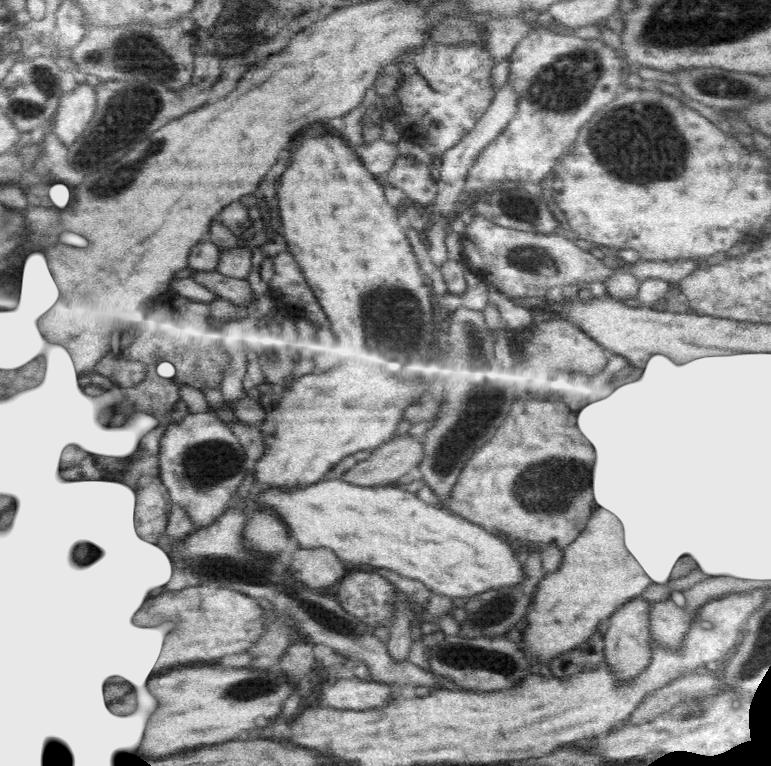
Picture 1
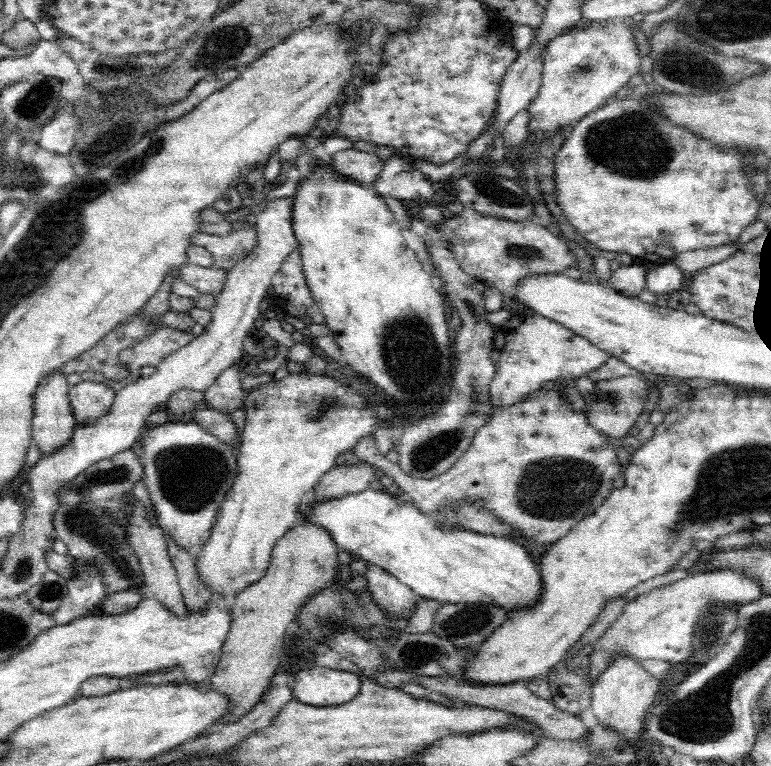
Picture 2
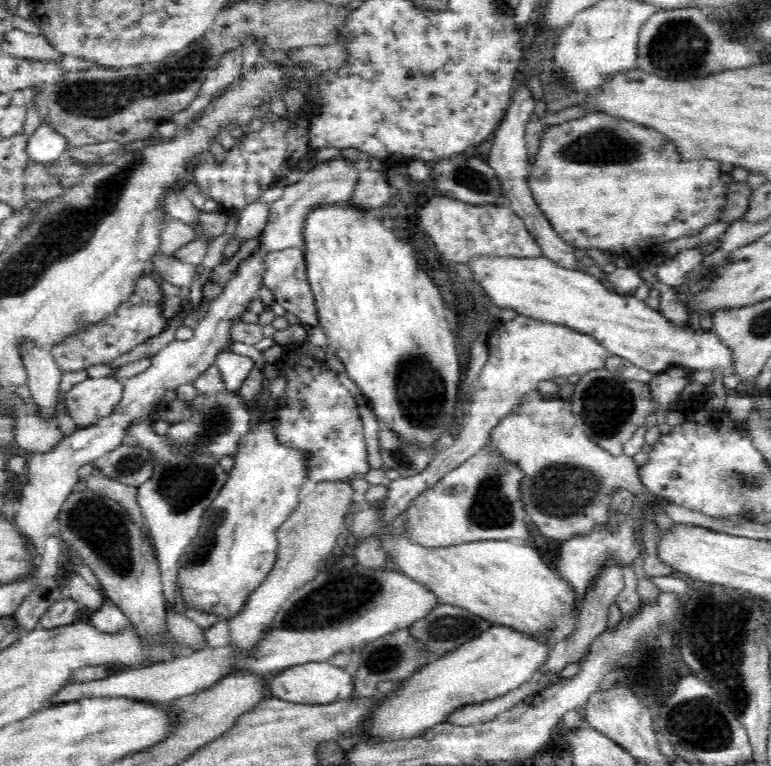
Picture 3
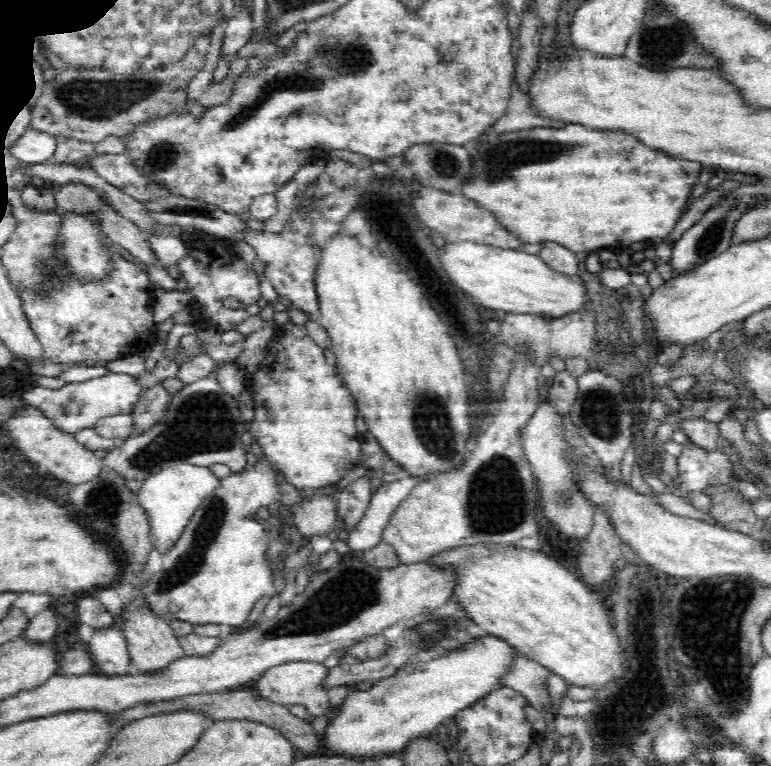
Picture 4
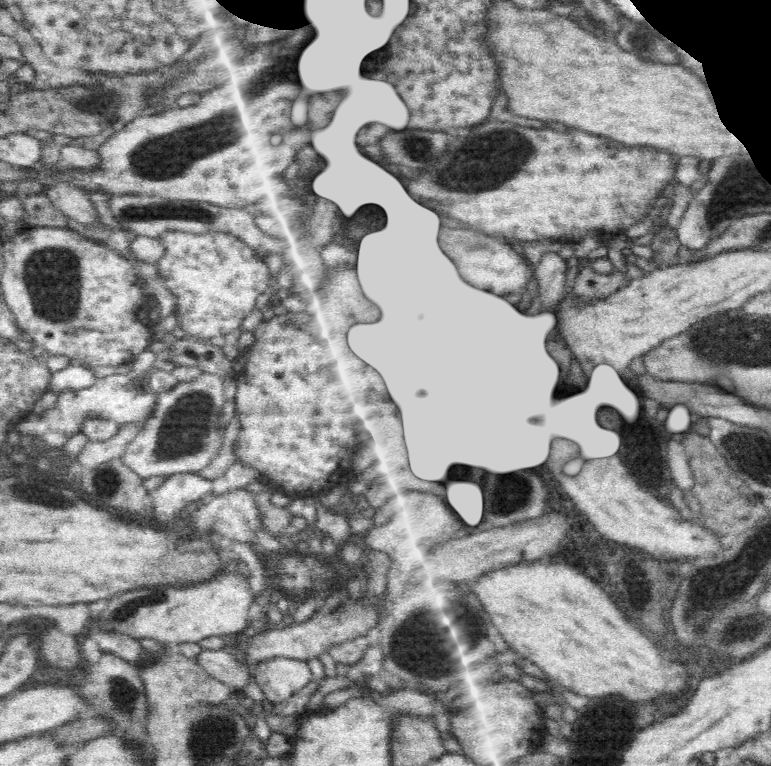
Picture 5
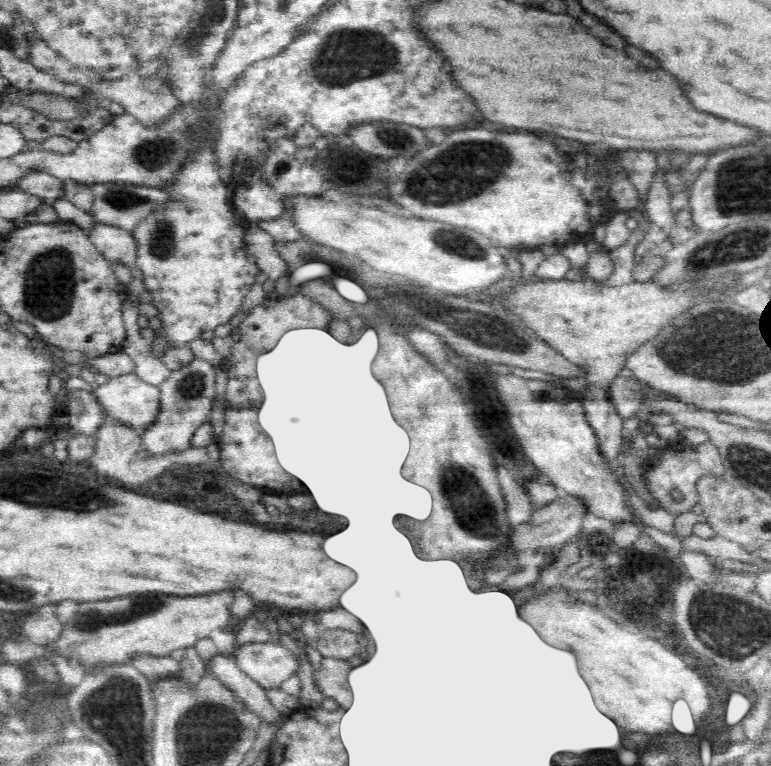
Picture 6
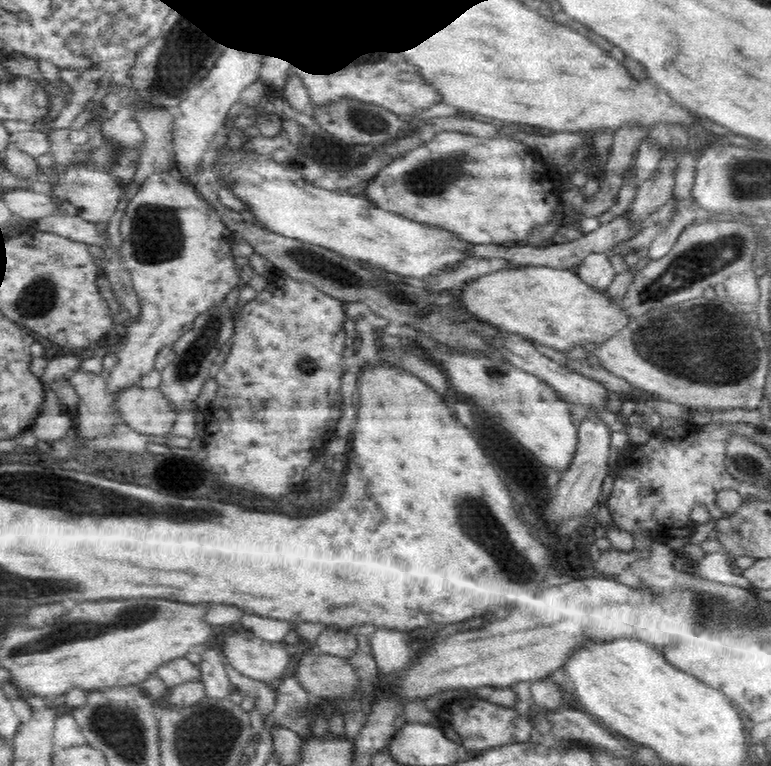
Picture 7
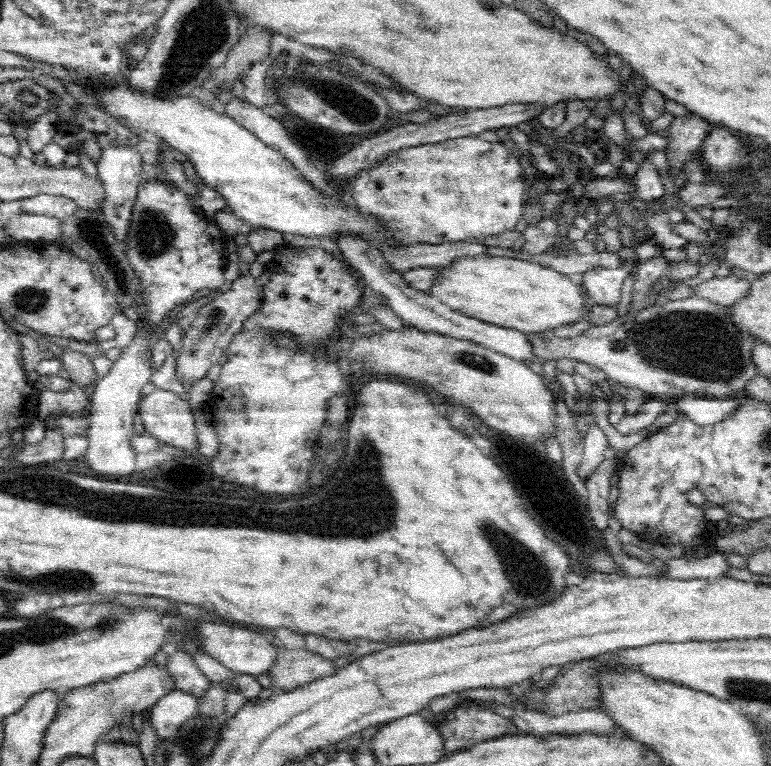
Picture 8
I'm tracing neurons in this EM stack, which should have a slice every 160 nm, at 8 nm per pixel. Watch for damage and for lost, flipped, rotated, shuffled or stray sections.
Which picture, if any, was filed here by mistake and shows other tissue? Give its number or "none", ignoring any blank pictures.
none

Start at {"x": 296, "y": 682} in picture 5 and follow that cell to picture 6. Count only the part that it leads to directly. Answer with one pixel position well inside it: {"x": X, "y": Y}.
{"x": 269, "y": 665}

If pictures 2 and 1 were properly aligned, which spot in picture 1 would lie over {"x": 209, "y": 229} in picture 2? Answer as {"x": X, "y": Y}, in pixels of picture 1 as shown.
{"x": 203, "y": 228}

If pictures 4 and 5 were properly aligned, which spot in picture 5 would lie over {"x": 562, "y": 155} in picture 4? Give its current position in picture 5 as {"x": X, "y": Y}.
{"x": 560, "y": 150}

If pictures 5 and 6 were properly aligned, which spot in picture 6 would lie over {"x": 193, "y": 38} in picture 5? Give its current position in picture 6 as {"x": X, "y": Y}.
{"x": 190, "y": 33}

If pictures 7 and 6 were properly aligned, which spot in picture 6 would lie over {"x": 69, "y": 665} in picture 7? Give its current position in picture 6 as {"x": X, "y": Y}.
{"x": 65, "y": 664}

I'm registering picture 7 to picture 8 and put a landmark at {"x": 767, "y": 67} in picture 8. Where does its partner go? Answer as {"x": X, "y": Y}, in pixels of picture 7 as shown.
{"x": 763, "y": 66}

